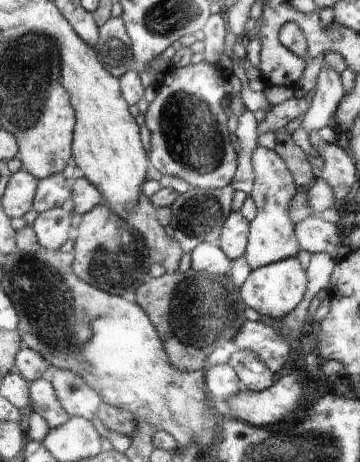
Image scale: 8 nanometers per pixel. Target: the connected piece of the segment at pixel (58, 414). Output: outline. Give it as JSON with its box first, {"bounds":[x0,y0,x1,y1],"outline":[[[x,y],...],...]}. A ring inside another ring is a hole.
{"bounds":[32,379,72,428],"outline":[[[37,379],[32,385],[32,410],[42,414],[52,428],[65,424],[72,416],[59,398],[55,385],[46,379]]]}

